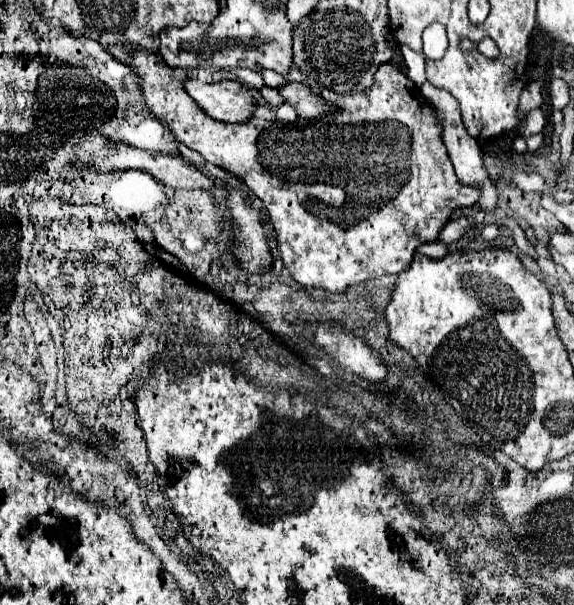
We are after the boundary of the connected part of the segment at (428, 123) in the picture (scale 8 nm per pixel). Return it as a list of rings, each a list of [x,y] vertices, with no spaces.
[[[109,46],[109,52],[117,58],[121,58],[123,62],[129,62],[129,66],[133,66],[135,74],[139,76],[141,82],[141,90],[143,96],[147,100],[149,110],[171,128],[171,132],[175,134],[175,138],[185,144],[187,148],[197,150],[209,164],[215,164],[219,168],[223,168],[225,172],[237,176],[239,180],[243,180],[243,184],[265,204],[265,208],[269,210],[273,222],[275,222],[275,230],[279,236],[279,250],[283,254],[283,262],[285,268],[289,270],[289,274],[293,276],[293,280],[297,280],[301,286],[307,288],[323,288],[327,292],[345,292],[349,286],[361,284],[363,280],[369,278],[381,278],[387,274],[399,274],[403,270],[409,268],[411,258],[417,250],[417,246],[427,244],[427,242],[437,242],[439,232],[443,230],[443,226],[449,222],[451,214],[457,208],[465,208],[465,206],[473,206],[479,198],[479,190],[465,186],[465,184],[457,184],[457,176],[453,170],[453,164],[449,160],[447,148],[443,144],[441,138],[441,122],[435,116],[431,104],[423,98],[423,94],[419,92],[419,88],[405,76],[401,74],[397,68],[393,68],[391,64],[381,64],[377,74],[375,74],[375,82],[373,86],[369,86],[367,90],[363,90],[361,94],[335,94],[331,88],[323,88],[321,96],[329,98],[329,102],[337,102],[337,106],[341,106],[341,114],[333,114],[333,118],[313,118],[313,120],[295,120],[295,122],[271,122],[271,120],[261,120],[261,118],[251,118],[249,122],[243,124],[227,124],[227,122],[219,122],[209,118],[201,106],[197,106],[197,102],[185,92],[183,82],[189,80],[189,70],[173,70],[171,66],[165,66],[165,62],[161,58],[157,58],[157,54],[151,54],[147,50],[139,50],[139,48],[131,48],[131,46]]]

